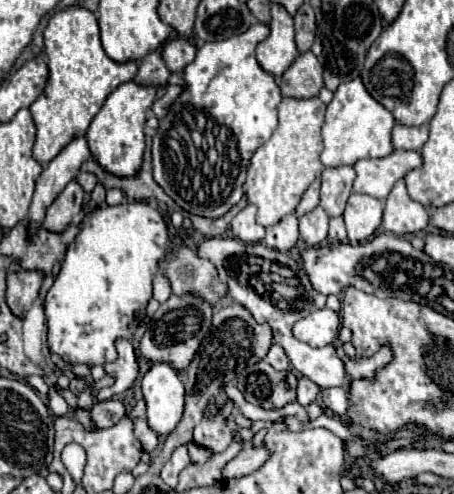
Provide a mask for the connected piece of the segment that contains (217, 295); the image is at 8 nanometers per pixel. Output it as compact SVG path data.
M180 246L178 252L168 252L164 260L160 260L160 268L170 278L174 294L192 290L212 306L218 306L226 296L224 284L216 280L214 266L208 260L198 258L194 248Z

